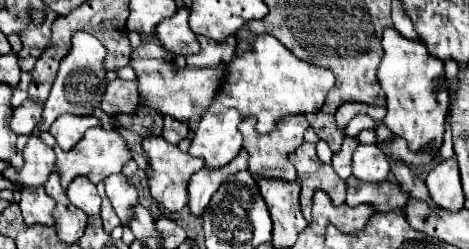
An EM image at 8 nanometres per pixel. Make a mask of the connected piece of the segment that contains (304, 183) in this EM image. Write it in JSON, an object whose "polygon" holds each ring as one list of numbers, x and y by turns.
{"polygon":[[303,143,297,151,289,155,289,161,297,169,297,181,301,185,299,203,303,217,307,221,311,221,311,197,315,189,325,191,333,201,333,205,345,203,345,181,339,179,339,175,333,171,331,165,319,161,313,143]]}

